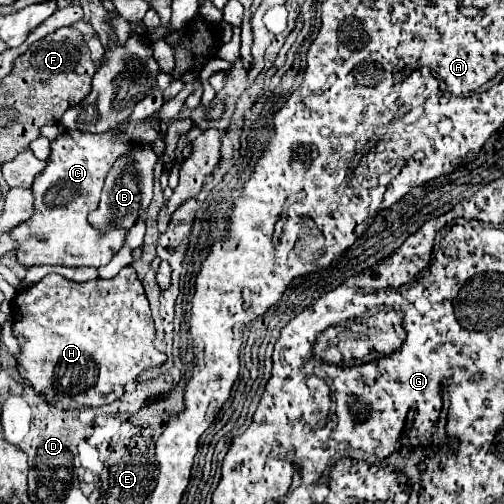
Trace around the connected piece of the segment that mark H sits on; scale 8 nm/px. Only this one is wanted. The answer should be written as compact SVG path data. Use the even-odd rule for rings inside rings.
M124 267L112 279L94 279L74 283L60 275L46 275L30 289L22 289L12 299L14 325L12 335L18 339L20 353L16 355L18 373L40 393L48 403L58 409L102 407L122 397L128 383L136 383L144 371L162 367L166 355L156 349L154 321L150 317L148 299L134 267Z

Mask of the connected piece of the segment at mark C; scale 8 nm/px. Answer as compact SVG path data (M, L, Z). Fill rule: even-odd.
M64 131L58 139L52 141L48 167L40 173L40 183L44 183L44 191L32 191L36 213L24 225L18 225L14 231L10 231L10 237L16 243L14 253L20 265L64 265L100 269L108 265L110 259L120 251L126 231L98 231L96 227L90 227L86 219L92 209L98 209L106 173L110 171L118 155L126 153L128 149L128 143L114 143L116 135L118 131L108 131L100 135L84 131Z

